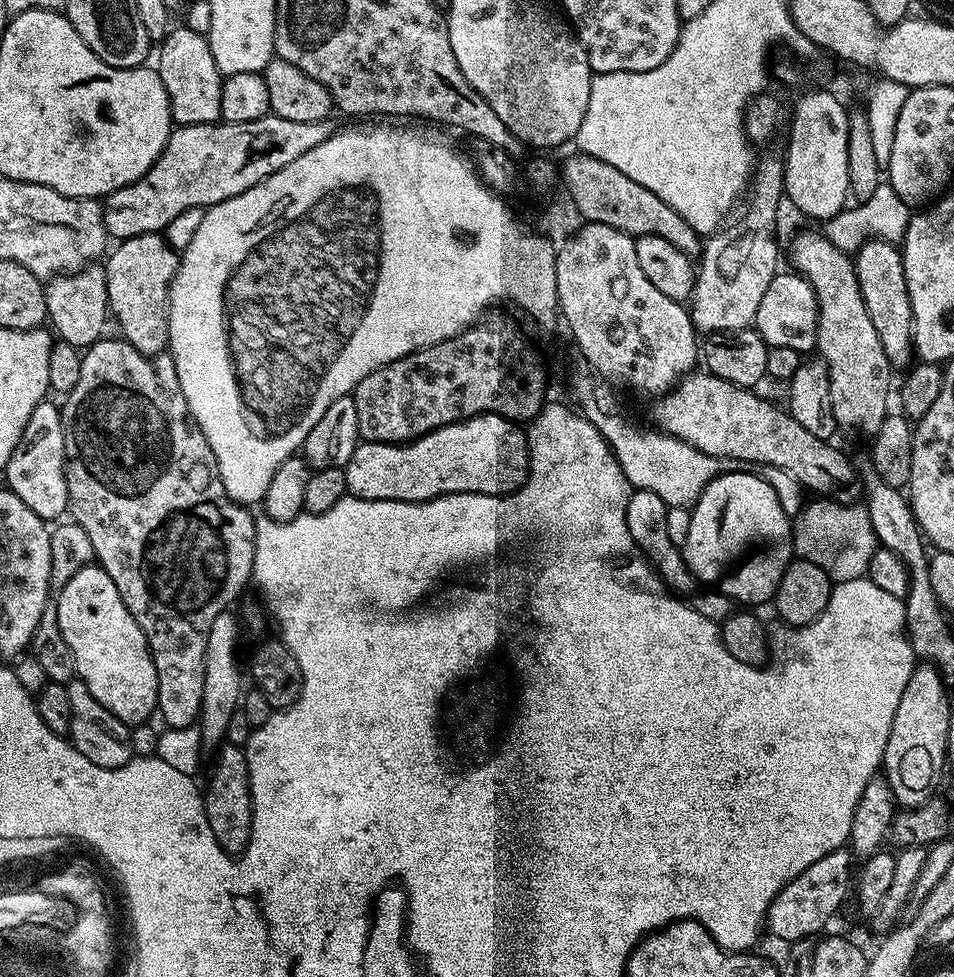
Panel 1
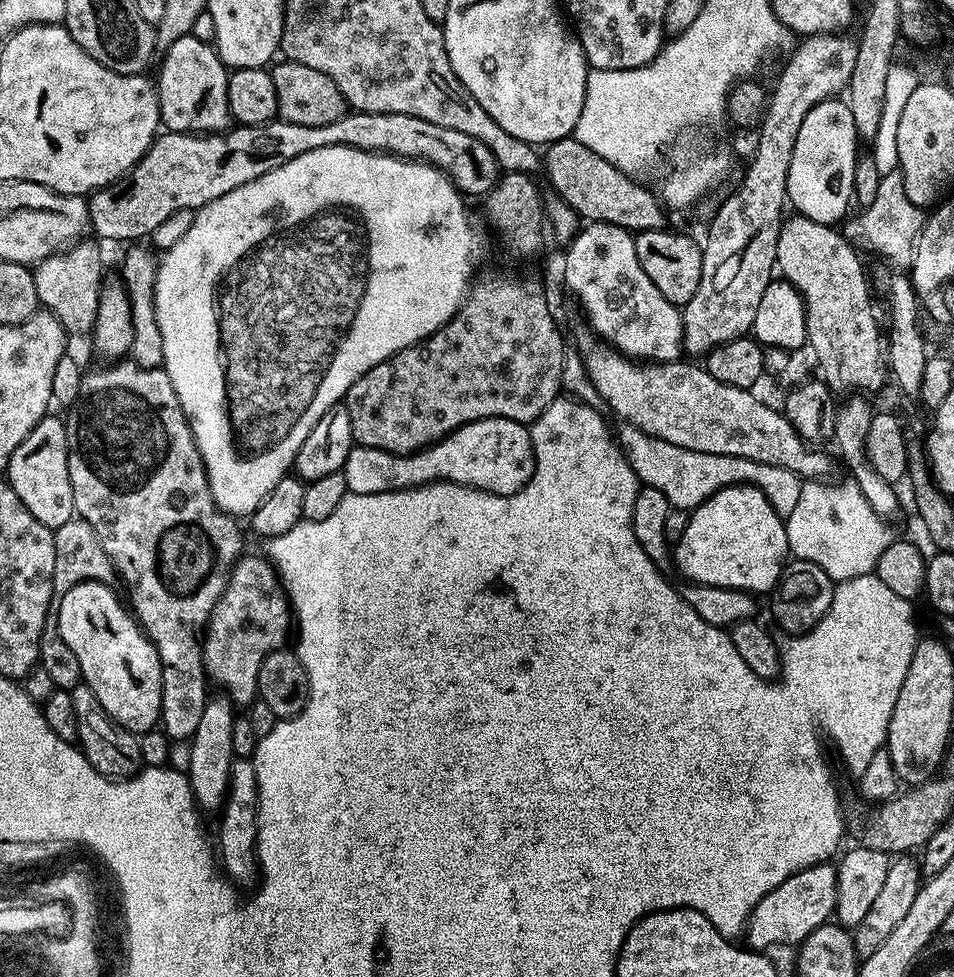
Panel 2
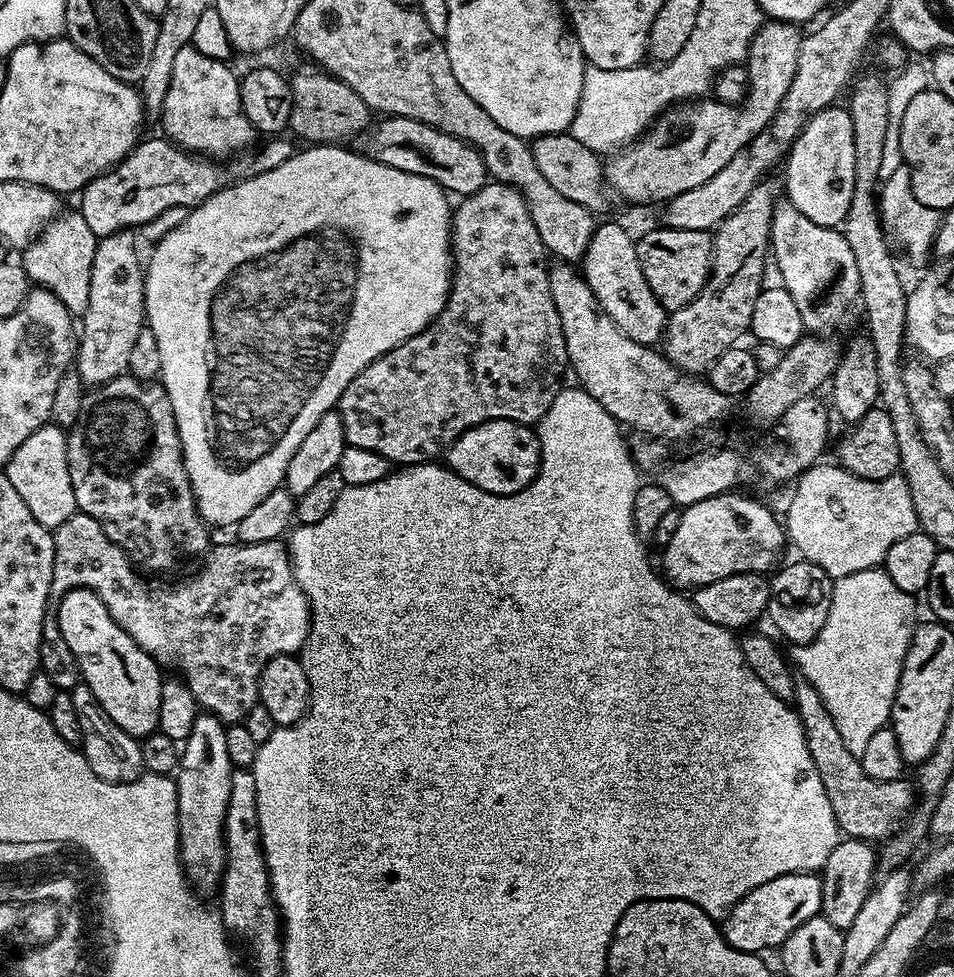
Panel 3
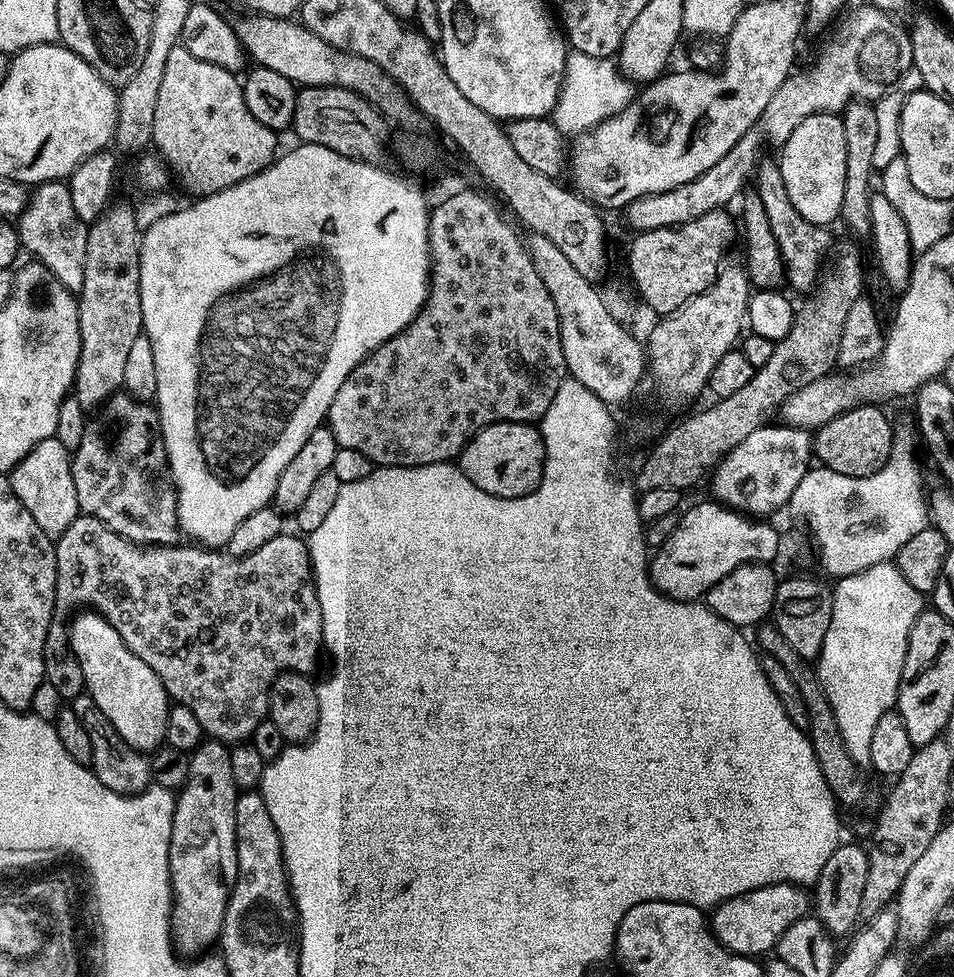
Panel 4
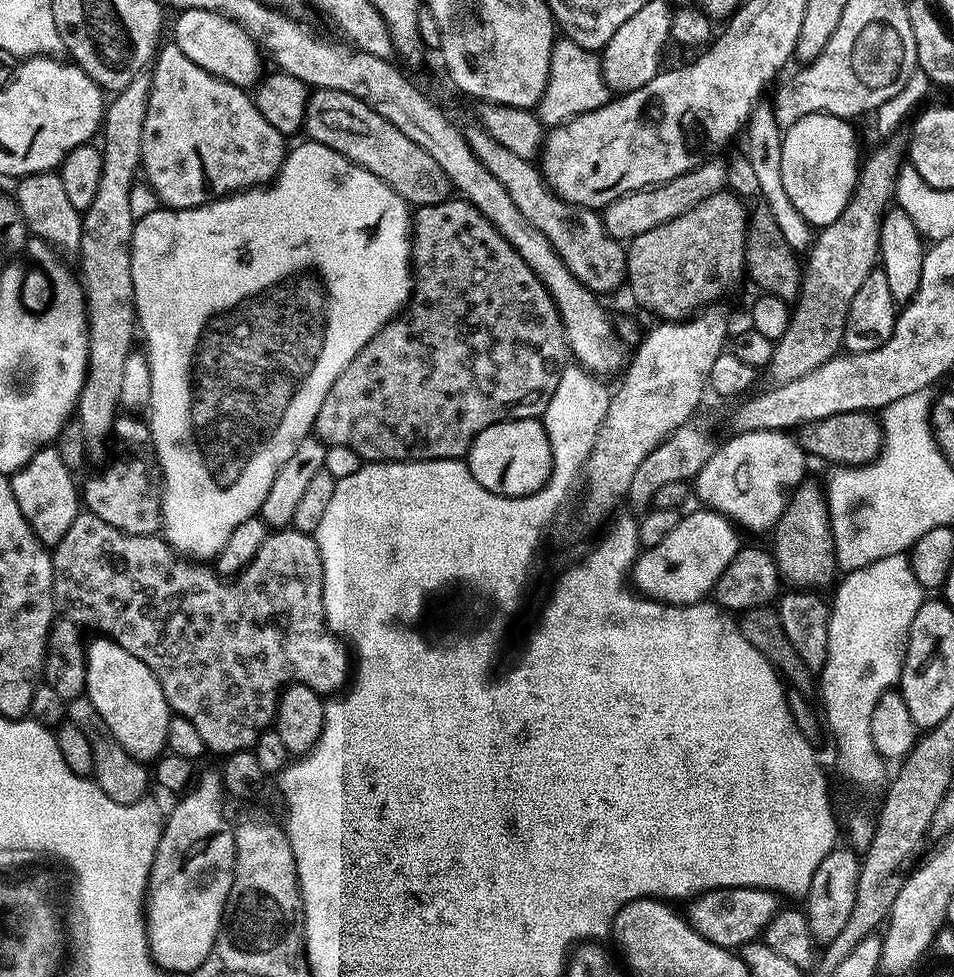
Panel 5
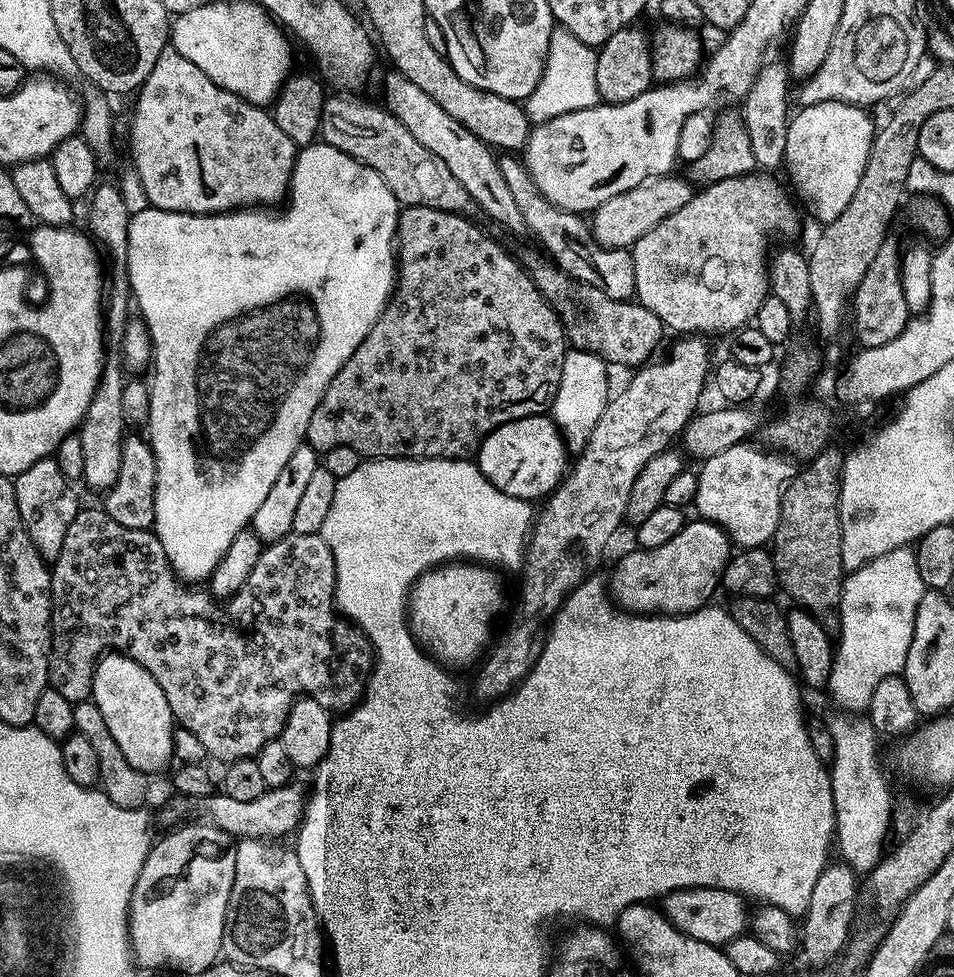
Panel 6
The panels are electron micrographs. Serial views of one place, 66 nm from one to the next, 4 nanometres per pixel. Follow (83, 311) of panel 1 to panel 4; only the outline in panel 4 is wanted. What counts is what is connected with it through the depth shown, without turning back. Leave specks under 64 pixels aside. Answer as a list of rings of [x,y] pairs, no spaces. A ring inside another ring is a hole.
[[[51,180],[35,185],[31,189],[28,205],[18,217],[18,231],[21,249],[25,253],[28,251],[33,261],[43,264],[48,274],[62,282],[66,290],[79,294],[82,290],[82,278],[86,278],[88,224],[78,218],[74,211],[67,183]]]

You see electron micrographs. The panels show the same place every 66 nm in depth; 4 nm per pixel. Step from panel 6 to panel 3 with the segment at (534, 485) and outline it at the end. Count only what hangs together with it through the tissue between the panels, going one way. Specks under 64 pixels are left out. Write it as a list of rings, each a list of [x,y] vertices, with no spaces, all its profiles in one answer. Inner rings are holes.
[[[491,420],[459,436],[447,450],[446,464],[482,491],[509,496],[527,488],[536,479],[540,470],[540,437],[529,425]]]

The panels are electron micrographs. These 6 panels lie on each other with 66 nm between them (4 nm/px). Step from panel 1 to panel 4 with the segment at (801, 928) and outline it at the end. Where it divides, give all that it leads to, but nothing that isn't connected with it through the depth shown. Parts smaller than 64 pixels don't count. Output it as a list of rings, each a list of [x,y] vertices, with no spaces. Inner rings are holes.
[[[767,884],[749,892],[741,892],[723,900],[710,912],[710,931],[716,941],[739,956],[760,958],[763,952],[771,953],[778,938],[792,923],[809,915],[810,896],[803,887],[795,884]]]

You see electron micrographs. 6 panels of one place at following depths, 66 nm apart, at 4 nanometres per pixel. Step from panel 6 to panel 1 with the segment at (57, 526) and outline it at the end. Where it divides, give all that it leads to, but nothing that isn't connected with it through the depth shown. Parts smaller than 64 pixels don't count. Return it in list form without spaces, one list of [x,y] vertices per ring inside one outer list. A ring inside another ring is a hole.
[[[46,398],[34,406],[34,414],[30,414],[30,422],[26,422],[26,430],[22,430],[22,438],[18,438],[18,446],[14,446],[14,454],[10,454],[10,462],[2,470],[2,476],[8,479],[5,480],[7,488],[18,494],[18,498],[22,498],[22,502],[26,502],[26,506],[46,522],[59,521],[68,510],[65,458],[60,409]]]

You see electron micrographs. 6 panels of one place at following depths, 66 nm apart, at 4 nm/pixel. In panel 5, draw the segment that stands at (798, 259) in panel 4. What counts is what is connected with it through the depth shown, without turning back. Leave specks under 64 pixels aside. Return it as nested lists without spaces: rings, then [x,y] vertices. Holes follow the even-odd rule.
[[[757,103],[756,109],[750,114],[746,125],[746,136],[748,132],[748,153],[746,159],[748,165],[754,169],[754,178],[756,179],[756,192],[758,196],[768,203],[767,215],[771,223],[782,230],[782,238],[786,238],[786,246],[790,246],[792,251],[797,254],[807,253],[812,246],[814,239],[814,229],[812,225],[806,223],[802,214],[794,210],[794,202],[786,198],[786,186],[782,186],[782,142],[784,141],[784,132],[780,123],[776,120],[776,112],[772,109],[771,103]]]

